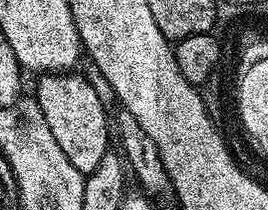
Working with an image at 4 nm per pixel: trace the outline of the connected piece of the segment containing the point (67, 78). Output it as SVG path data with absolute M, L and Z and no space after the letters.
M61 72L58 74L41 74L34 91L34 97L42 116L46 116L46 124L58 140L58 148L80 174L89 174L98 168L102 156L110 153L107 136L107 122L110 114L103 110L102 102L97 93L87 83L83 76L76 72Z

